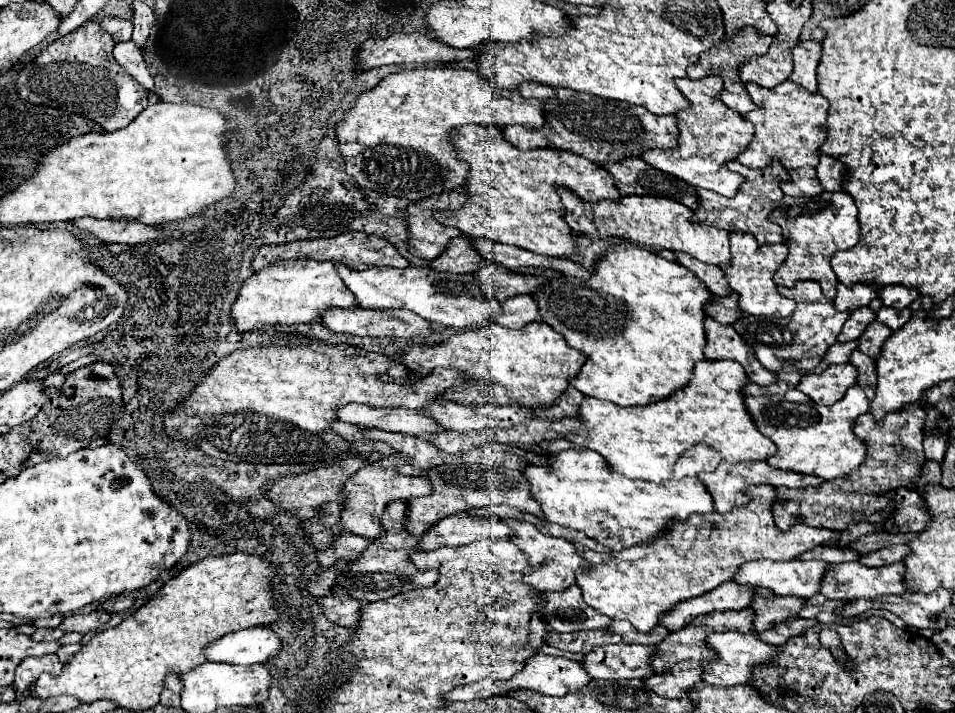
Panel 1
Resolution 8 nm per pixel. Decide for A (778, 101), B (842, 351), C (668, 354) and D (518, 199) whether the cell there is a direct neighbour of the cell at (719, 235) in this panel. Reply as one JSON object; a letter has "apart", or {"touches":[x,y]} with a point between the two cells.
{"A":"apart","B":"apart","C":{"touches":[635,244]},"D":{"touches":[581,200]}}

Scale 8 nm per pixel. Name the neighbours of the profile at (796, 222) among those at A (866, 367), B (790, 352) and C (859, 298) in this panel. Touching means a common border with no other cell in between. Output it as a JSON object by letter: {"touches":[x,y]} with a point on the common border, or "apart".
{"A":"apart","B":{"touches":[818,283]},"C":{"touches":[836,290]}}

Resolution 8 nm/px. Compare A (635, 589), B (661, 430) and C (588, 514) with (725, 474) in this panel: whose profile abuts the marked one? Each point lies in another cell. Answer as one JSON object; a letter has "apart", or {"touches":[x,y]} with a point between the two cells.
{"A":{"touches":[748,495]},"B":{"touches":[731,462]},"C":{"touches":[707,491]}}

